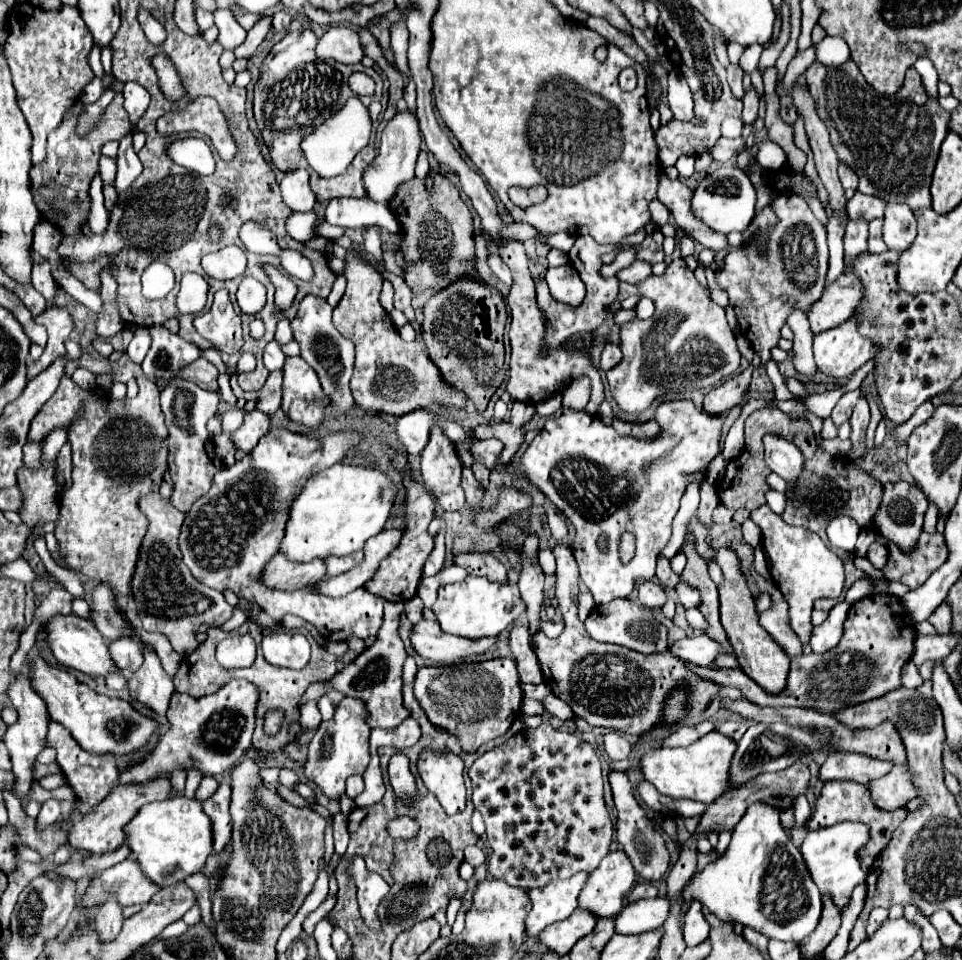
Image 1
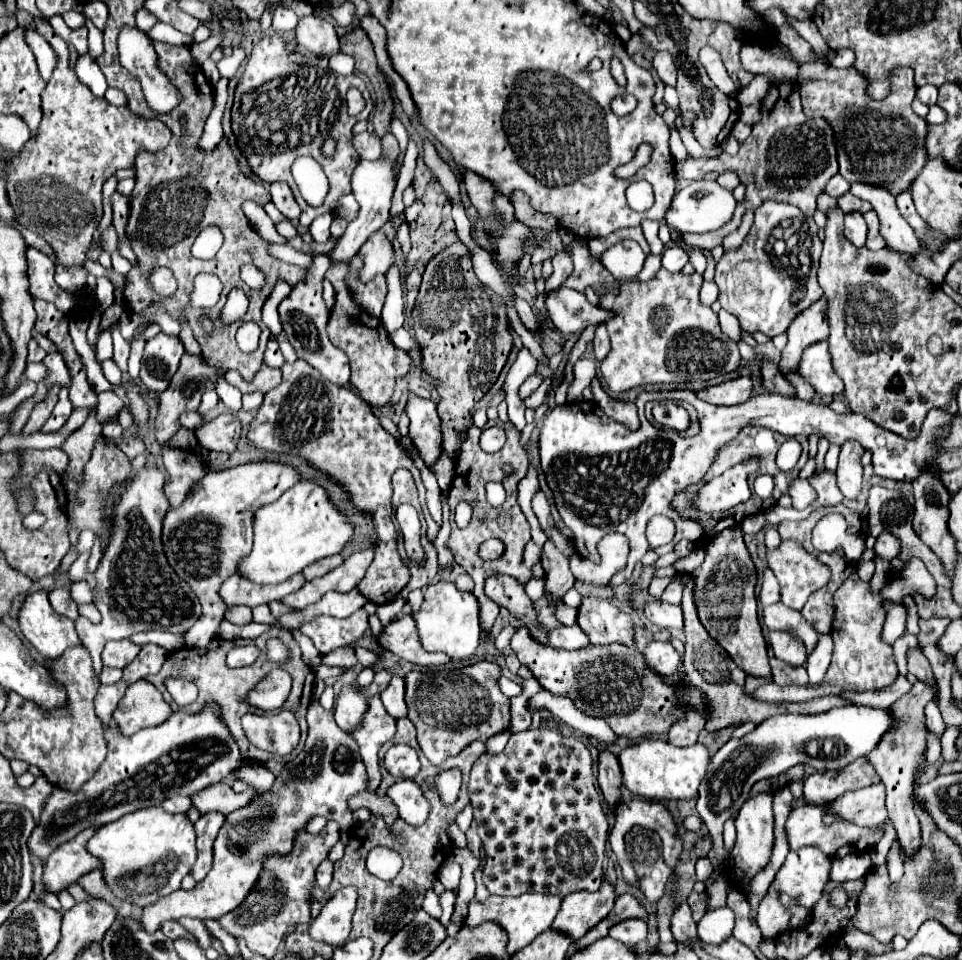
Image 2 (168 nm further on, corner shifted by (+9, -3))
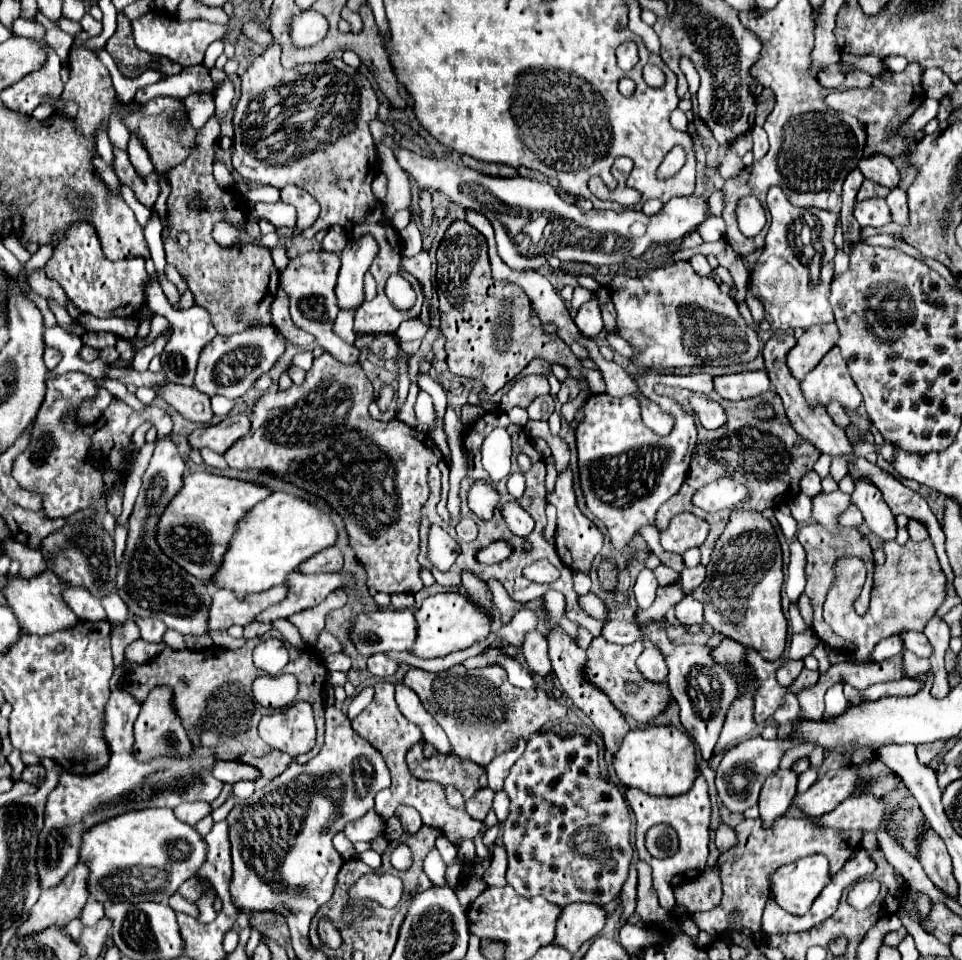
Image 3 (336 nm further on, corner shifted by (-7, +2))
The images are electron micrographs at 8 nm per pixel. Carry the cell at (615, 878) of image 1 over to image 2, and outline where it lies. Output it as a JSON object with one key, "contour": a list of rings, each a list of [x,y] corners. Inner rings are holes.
{"contour":[[[604,876],[600,890],[596,890],[596,892],[576,890],[576,892],[568,894],[562,902],[560,914],[552,922],[552,928],[578,940],[592,926],[596,926],[600,920],[604,920],[608,916],[608,912],[614,908],[614,900],[616,900],[614,886]]]}

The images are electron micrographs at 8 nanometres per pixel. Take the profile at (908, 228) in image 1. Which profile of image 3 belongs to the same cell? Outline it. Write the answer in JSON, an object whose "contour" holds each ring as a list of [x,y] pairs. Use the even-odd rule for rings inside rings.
{"contour":[[[872,153],[868,157],[862,157],[858,161],[858,169],[864,173],[866,179],[870,181],[878,181],[880,185],[892,189],[900,183],[900,175],[896,165],[892,163],[890,157],[882,155],[882,153]]]}

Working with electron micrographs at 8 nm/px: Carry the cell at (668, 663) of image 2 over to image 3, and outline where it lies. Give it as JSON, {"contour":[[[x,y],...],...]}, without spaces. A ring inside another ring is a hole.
{"contour":[[[648,645],[642,651],[642,655],[636,661],[636,667],[652,683],[660,683],[668,675],[668,667],[664,665],[664,657],[662,657],[662,653],[654,645]]]}

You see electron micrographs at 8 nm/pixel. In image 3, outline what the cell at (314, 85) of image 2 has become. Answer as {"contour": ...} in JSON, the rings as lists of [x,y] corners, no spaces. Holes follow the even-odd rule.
{"contour":[[[280,45],[268,47],[260,57],[254,59],[254,63],[246,69],[242,75],[242,95],[238,99],[238,109],[234,109],[232,125],[234,125],[234,149],[232,149],[232,165],[234,169],[250,183],[262,183],[262,185],[272,185],[276,189],[284,189],[286,185],[296,185],[304,191],[308,191],[322,207],[318,221],[312,225],[312,235],[320,229],[328,229],[332,225],[340,225],[348,239],[360,239],[364,235],[372,235],[378,243],[378,253],[370,265],[370,273],[374,275],[378,283],[378,295],[370,301],[364,303],[356,315],[354,315],[354,333],[356,335],[378,335],[378,333],[396,333],[402,321],[416,319],[420,315],[420,307],[424,301],[422,285],[418,283],[416,277],[400,269],[400,245],[392,243],[390,239],[390,225],[386,227],[386,221],[380,221],[382,217],[382,203],[372,195],[370,183],[378,175],[378,157],[376,157],[376,145],[372,139],[372,133],[368,129],[368,123],[376,117],[378,111],[378,99],[376,93],[370,85],[370,81],[358,73],[358,71],[344,71],[344,65],[336,65],[334,61],[324,61],[318,65],[300,65],[294,69],[284,69],[280,65]],[[294,113],[300,113],[304,117],[302,127],[306,129],[304,133],[292,131],[294,127],[290,125],[290,117]],[[400,273],[404,279],[410,279],[412,287],[418,293],[418,305],[412,309],[412,313],[402,313],[392,307],[388,297],[384,295],[384,283],[388,275]]]}

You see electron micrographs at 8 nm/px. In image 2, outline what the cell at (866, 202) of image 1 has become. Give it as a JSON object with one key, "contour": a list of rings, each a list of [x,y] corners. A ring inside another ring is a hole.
{"contour":[[[850,192],[838,198],[838,206],[844,210],[844,214],[850,214],[850,212],[860,212],[860,214],[864,214],[864,212],[872,210],[870,202],[864,202],[864,200],[860,200],[860,198],[852,196]]]}

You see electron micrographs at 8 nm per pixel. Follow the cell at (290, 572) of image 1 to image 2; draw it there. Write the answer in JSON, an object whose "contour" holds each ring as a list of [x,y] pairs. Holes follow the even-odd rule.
{"contour":[[[234,574],[232,578],[228,578],[224,582],[224,586],[220,588],[220,596],[224,598],[224,602],[228,606],[236,606],[236,604],[244,604],[244,606],[258,606],[258,604],[268,604],[270,600],[282,600],[284,596],[296,592],[302,584],[306,582],[304,574],[296,574],[292,576],[288,582],[280,582],[280,584],[254,584],[248,578]]]}

